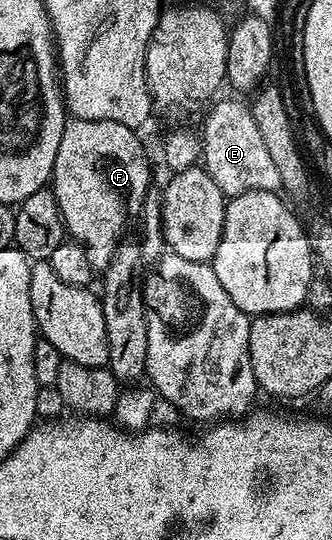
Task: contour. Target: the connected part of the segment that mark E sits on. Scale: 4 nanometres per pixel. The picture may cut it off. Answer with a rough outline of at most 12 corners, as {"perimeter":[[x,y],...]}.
{"perimeter":[[252,107],[205,116],[203,167],[226,198],[277,192]]}

